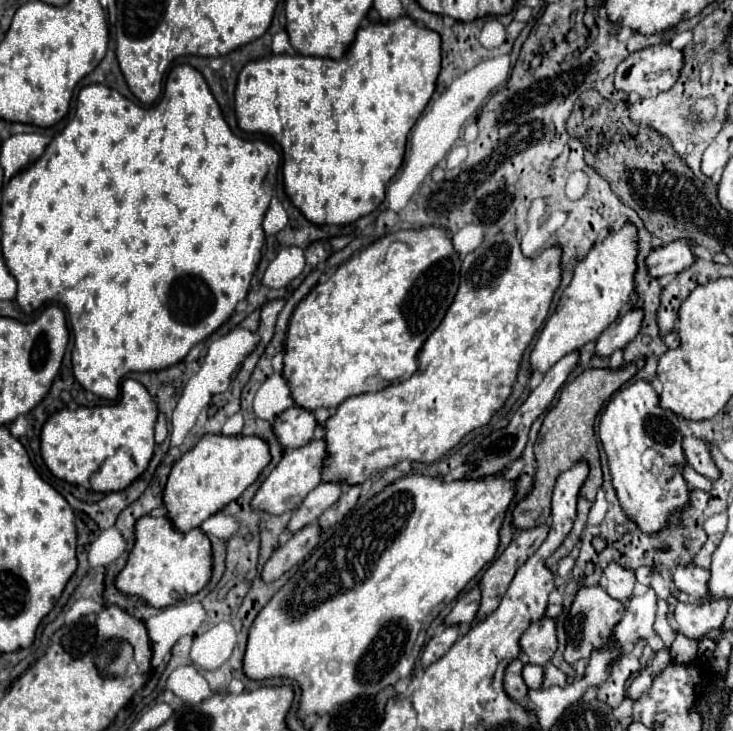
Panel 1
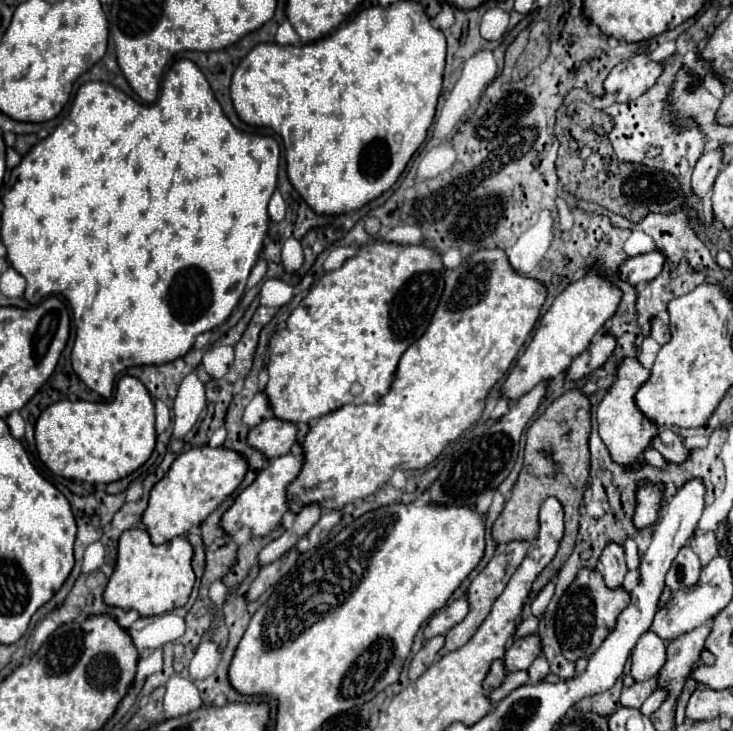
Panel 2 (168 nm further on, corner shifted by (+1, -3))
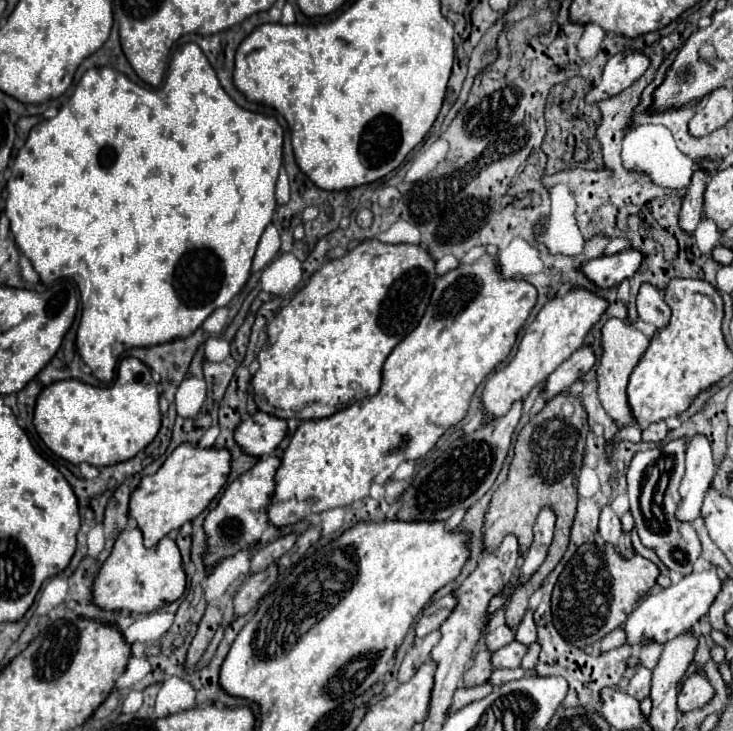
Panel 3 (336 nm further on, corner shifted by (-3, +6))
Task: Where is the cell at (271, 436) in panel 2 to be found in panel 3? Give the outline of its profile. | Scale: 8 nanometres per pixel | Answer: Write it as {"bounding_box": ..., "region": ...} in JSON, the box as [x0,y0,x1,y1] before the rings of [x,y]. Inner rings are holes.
{"bounding_box":[234,412,288,456],"region":[[[256,412],[248,416],[234,432],[240,448],[250,456],[272,454],[288,434],[288,422],[266,412]]]}

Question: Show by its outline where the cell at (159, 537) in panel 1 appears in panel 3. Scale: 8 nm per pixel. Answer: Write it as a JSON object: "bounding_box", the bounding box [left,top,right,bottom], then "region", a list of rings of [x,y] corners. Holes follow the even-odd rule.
{"bounding_box":[94,528,186,614],"region":[[[138,528],[124,530],[108,560],[94,580],[94,602],[104,610],[130,610],[138,614],[154,612],[176,602],[186,590],[186,572],[182,568],[180,548],[174,538],[164,536],[154,548],[146,548]]]}

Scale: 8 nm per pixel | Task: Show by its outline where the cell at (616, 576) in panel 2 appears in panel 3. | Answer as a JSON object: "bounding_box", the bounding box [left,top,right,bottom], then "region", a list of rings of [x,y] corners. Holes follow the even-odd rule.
{"bounding_box":[598,506,622,548],"region":[[[606,506],[600,514],[598,532],[604,538],[604,542],[614,544],[614,548],[618,548],[618,542],[620,542],[620,536],[622,536],[622,526],[620,526],[620,518],[612,512],[610,506]]]}

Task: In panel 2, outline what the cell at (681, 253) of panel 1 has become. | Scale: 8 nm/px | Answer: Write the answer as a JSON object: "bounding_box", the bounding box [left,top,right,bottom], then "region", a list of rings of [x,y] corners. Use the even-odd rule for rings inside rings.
{"bounding_box":[620,251,666,285],"region":[[[658,251],[630,257],[620,265],[620,279],[628,281],[632,285],[652,281],[662,271],[664,261],[666,261],[666,257],[662,257],[662,253],[658,253]]]}

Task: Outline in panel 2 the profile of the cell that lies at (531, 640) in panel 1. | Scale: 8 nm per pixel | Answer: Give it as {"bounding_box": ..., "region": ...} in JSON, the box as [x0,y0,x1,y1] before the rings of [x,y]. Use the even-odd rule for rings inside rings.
{"bounding_box":[504,635,540,673],"region":[[[530,635],[530,637],[522,637],[518,641],[514,641],[504,655],[504,665],[508,673],[520,671],[520,669],[528,669],[532,665],[532,661],[540,655],[540,639],[538,635]]]}

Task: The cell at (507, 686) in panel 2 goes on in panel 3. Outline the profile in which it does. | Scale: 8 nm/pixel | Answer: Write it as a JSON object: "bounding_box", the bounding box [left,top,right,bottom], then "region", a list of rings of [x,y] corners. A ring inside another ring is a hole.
{"bounding_box":[452,682,492,712],"region":[[[486,682],[486,684],[474,686],[474,688],[458,688],[458,690],[454,692],[452,712],[454,712],[454,710],[464,708],[466,704],[470,704],[470,702],[474,702],[474,700],[480,700],[480,698],[488,696],[490,692],[492,692],[492,682]]]}

